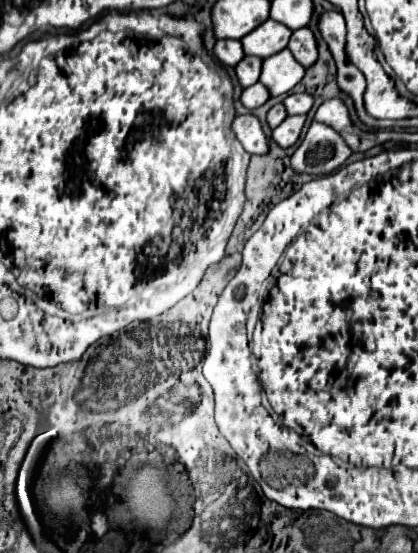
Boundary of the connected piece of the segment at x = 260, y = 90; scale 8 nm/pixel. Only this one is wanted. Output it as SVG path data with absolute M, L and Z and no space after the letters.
M256 82L254 86L250 86L250 88L246 88L244 92L242 92L242 104L246 106L246 108L258 108L258 106L262 106L264 102L268 102L268 98L270 98L270 92L268 92L268 88L264 86L264 84L260 84L260 82Z

